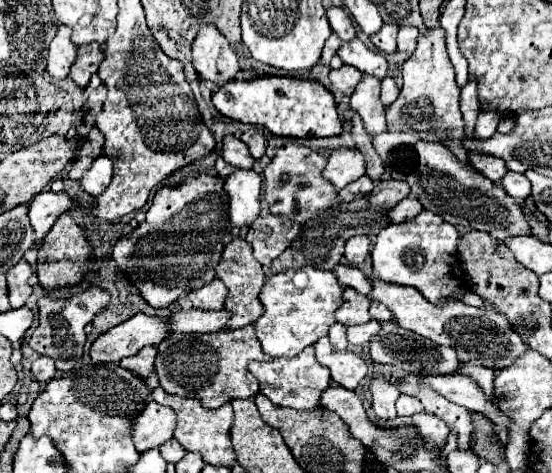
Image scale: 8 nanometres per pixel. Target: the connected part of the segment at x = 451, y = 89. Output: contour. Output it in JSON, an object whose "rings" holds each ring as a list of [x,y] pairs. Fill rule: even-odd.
{"rings":[[[441,27],[431,29],[431,37],[419,35],[417,49],[403,63],[403,89],[397,101],[387,107],[387,125],[391,131],[421,131],[449,129],[451,133],[463,131],[463,117],[459,111],[459,87],[455,83],[455,71],[445,47],[445,31]]]}

